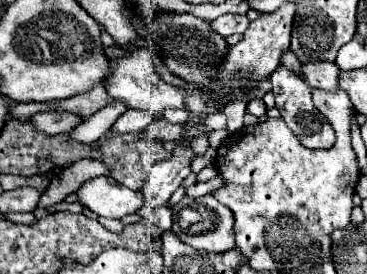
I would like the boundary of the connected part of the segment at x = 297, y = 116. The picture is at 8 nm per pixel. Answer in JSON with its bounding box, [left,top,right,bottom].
[269,67,335,149]

